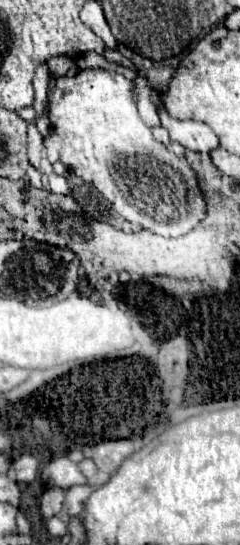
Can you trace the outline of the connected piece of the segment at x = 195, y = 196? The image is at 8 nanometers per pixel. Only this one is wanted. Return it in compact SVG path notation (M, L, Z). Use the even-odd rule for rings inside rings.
M104 69L58 77L48 87L46 110L37 126L44 141L58 143L58 160L68 171L94 185L112 209L132 223L133 231L150 229L164 237L178 237L204 219L206 201L186 159L154 141L152 129L138 113L132 89L130 79Z

